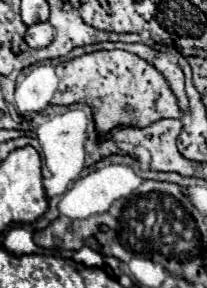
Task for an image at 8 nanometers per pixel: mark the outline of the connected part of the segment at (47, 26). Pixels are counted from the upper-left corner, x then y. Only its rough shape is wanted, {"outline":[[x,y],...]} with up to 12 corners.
{"outline":[[50,22],[28,26],[24,40],[44,48],[54,40]]}

